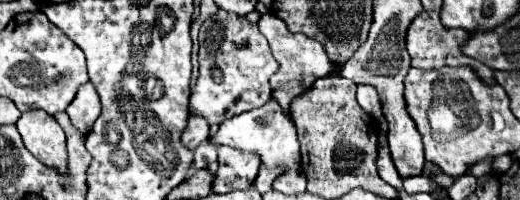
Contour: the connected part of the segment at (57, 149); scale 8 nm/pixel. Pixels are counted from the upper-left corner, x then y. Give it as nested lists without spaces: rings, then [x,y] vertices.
[[[27,111],[21,113],[17,121],[17,129],[23,137],[25,147],[45,165],[67,171],[67,149],[65,149],[65,133],[59,123],[43,111]]]

